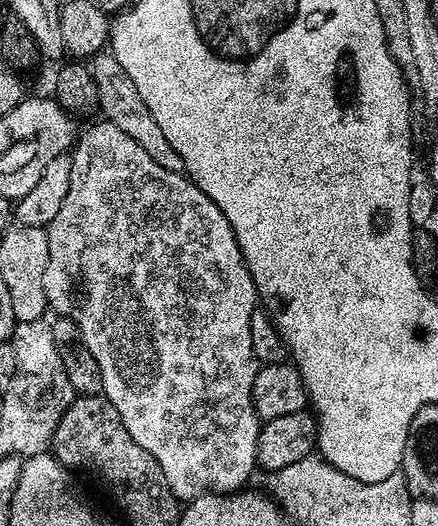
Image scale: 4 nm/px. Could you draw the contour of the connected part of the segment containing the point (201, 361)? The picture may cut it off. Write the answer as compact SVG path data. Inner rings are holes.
M100 123L78 137L71 159L69 194L65 194L61 210L57 210L57 218L46 225L49 266L45 270L45 298L52 313L55 311L55 314L68 316L77 322L81 338L85 338L85 346L89 346L89 354L93 354L93 358L97 358L97 366L101 366L102 395L115 407L117 414L121 414L121 422L125 422L125 430L129 430L133 442L157 458L157 466L161 466L161 474L165 474L165 482L169 482L169 490L173 490L176 500L190 502L208 494L240 491L246 485L243 483L250 478L251 471L256 471L259 458L257 444L261 421L255 412L253 386L261 365L253 352L250 329L253 314L261 304L259 287L253 282L249 266L241 254L233 226L229 226L217 202L206 196L190 176L161 166L160 160L155 159L149 150L117 126Z

